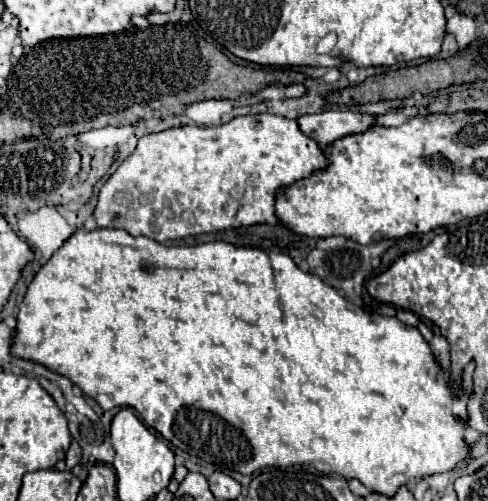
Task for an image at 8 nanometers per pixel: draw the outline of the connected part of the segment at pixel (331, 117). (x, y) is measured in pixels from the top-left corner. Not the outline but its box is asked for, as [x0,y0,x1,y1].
[297,110,377,148]

